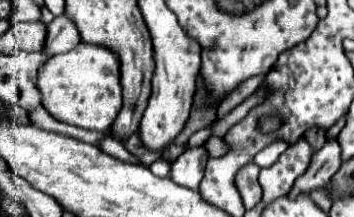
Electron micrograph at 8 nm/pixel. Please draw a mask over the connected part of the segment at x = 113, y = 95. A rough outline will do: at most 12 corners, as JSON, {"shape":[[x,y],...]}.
{"shape":[[79,43],[39,69],[43,107],[107,131],[121,111],[119,55]]}

